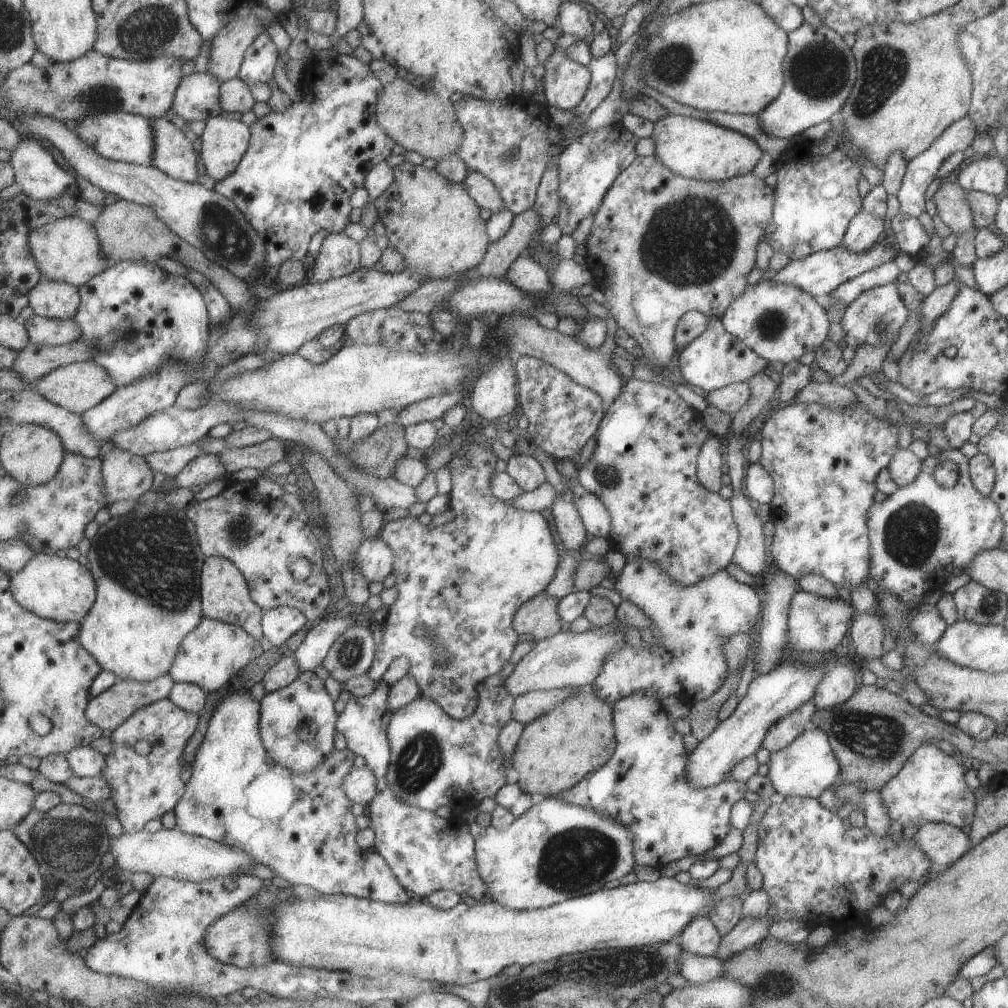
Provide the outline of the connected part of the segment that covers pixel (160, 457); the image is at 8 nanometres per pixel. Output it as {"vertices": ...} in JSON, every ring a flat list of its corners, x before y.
{"vertices":[[198,441,171,451,152,453,146,457,146,460,155,473,164,473,167,478,175,479,185,470,185,466,188,466,189,462,202,455,204,453]]}

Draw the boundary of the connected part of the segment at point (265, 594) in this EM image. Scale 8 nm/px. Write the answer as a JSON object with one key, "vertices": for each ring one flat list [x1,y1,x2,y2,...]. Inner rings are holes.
{"vertices":[[244,481,235,482,227,486,217,496,205,501,192,501,185,510,189,520,197,526,200,544,205,557,223,556,231,560,243,572,250,589,252,590,253,601,262,607,263,610,272,610,279,606,291,606,301,610,308,620,324,617,327,609,331,609,333,596,329,586,329,576,323,568,323,550,315,536,314,526,299,518,299,514,285,504,283,500,272,498,259,490,256,482],[307,556,313,562,313,576,307,580,295,580,289,564,297,558]]}

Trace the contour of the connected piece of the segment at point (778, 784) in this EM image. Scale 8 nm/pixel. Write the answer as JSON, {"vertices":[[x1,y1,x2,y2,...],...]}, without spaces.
{"vertices":[[819,728,805,730,801,736,797,736,791,744,785,748,769,754,768,778,773,786,774,792,785,797,805,797,817,799,827,789,832,789,838,784,839,762,835,758,835,752,831,750,829,740,825,732]]}

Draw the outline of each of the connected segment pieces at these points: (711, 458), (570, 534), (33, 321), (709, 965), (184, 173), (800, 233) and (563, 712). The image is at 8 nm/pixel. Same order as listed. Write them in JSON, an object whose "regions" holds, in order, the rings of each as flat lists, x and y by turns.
{"regions":[[[710,431,707,440,701,444,697,454,696,474,697,481,709,492,718,492,722,487,721,475,725,468,721,464,719,448,724,440,719,439]],[[555,494,555,502,550,507,554,517,555,530,566,550,577,553,584,546,585,528,579,519,577,508,572,501,567,502,561,494]],[[33,314,25,322,31,343,47,345,67,345,81,338,79,324,74,318,49,319]],[[681,952,677,958,677,966,681,966,680,976,688,982,699,984,721,979,724,968,722,962,713,956,697,956,691,952]],[[167,116,151,118,149,122,153,122,157,142,157,154,153,166,163,170,169,177,197,184,199,154,195,152,193,142]],[[836,117,823,140,793,142,782,153,791,160,774,171,777,184,773,188,772,218,763,238,774,252,782,253,789,261,840,246,849,222,861,211,862,199,857,192,861,164,847,156,843,138,847,138,847,132]],[[575,692,555,710,526,726,512,766,519,773,518,783,536,799,556,797,591,772,602,768,614,755,613,708,592,692]]]}

